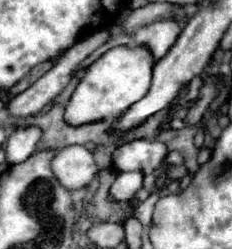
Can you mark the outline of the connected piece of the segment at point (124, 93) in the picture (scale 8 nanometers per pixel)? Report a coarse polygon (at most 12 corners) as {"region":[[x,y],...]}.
{"region":[[145,47],[89,65],[65,107],[71,127],[113,121],[151,85]]}

